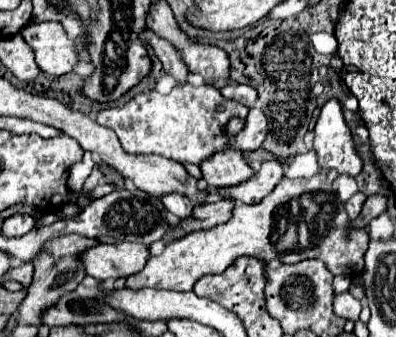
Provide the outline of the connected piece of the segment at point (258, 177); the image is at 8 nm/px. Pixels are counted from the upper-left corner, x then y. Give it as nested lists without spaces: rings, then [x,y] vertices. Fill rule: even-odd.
[[[277,159],[263,161],[261,169],[247,181],[233,185],[233,187],[223,187],[219,189],[219,195],[223,199],[231,199],[235,203],[259,203],[273,187],[283,179],[283,167]]]

